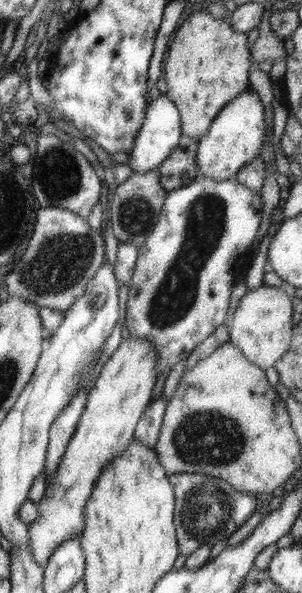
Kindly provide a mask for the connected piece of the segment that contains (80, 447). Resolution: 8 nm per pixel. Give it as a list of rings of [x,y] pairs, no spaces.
[[[130,336],[123,340],[109,360],[103,364],[99,377],[88,392],[86,405],[77,428],[69,441],[58,469],[50,478],[43,497],[38,502],[39,518],[29,523],[29,545],[35,563],[45,567],[57,547],[85,528],[86,505],[102,470],[128,450],[134,440],[134,430],[145,409],[152,402],[155,388],[156,350],[144,338]]]

